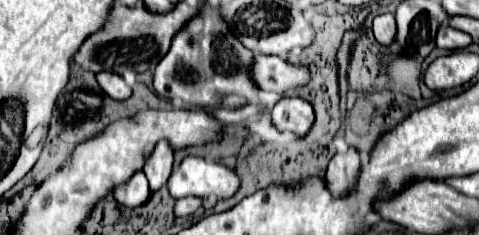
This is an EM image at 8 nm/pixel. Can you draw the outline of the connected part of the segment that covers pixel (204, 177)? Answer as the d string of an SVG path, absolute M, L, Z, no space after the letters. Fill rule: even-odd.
M184 157L178 169L168 179L168 193L174 199L182 199L188 195L210 197L212 193L218 199L232 197L240 187L236 173L224 165L208 163L202 157Z

